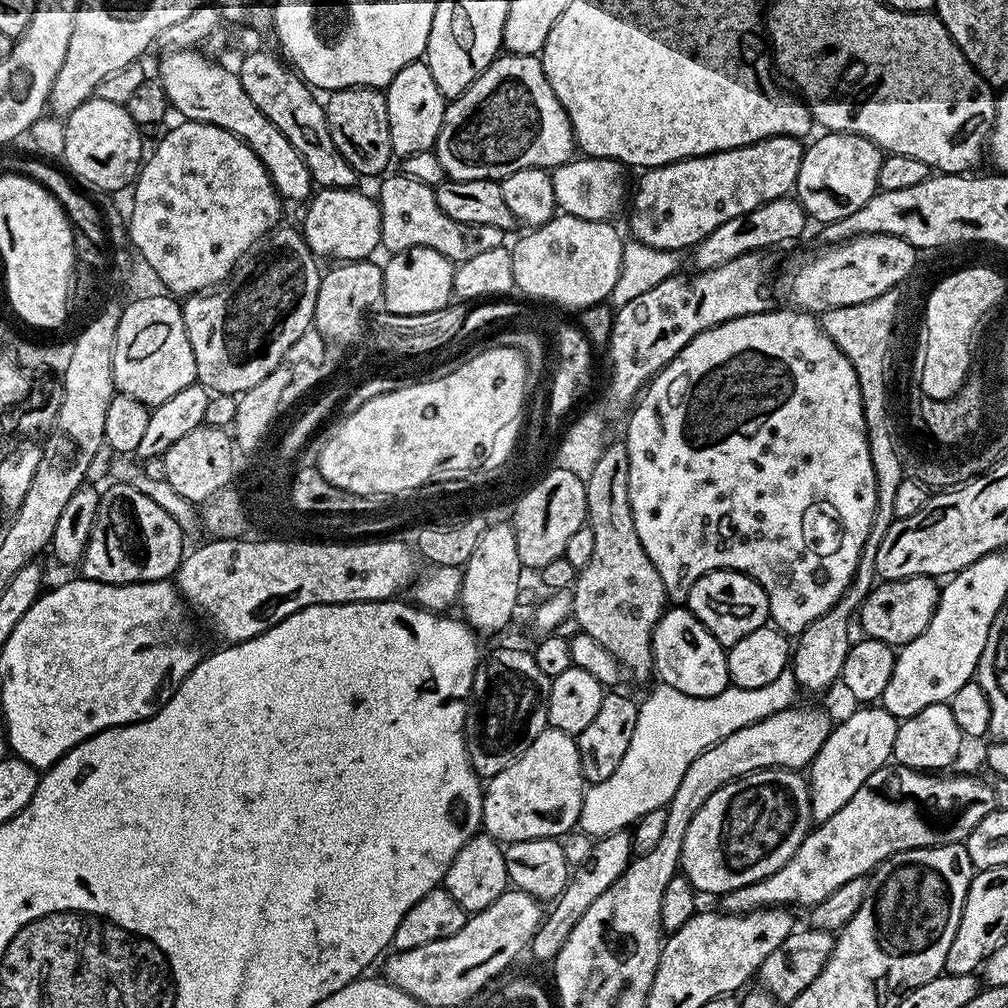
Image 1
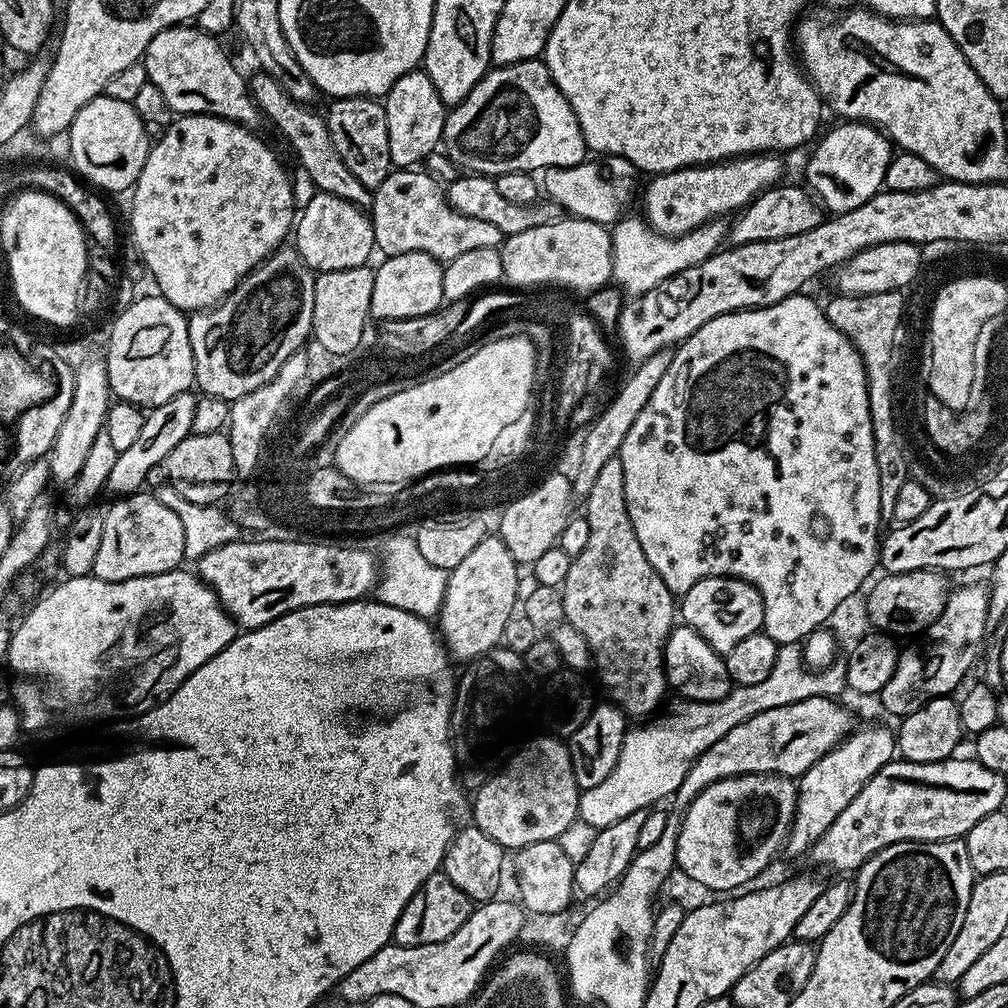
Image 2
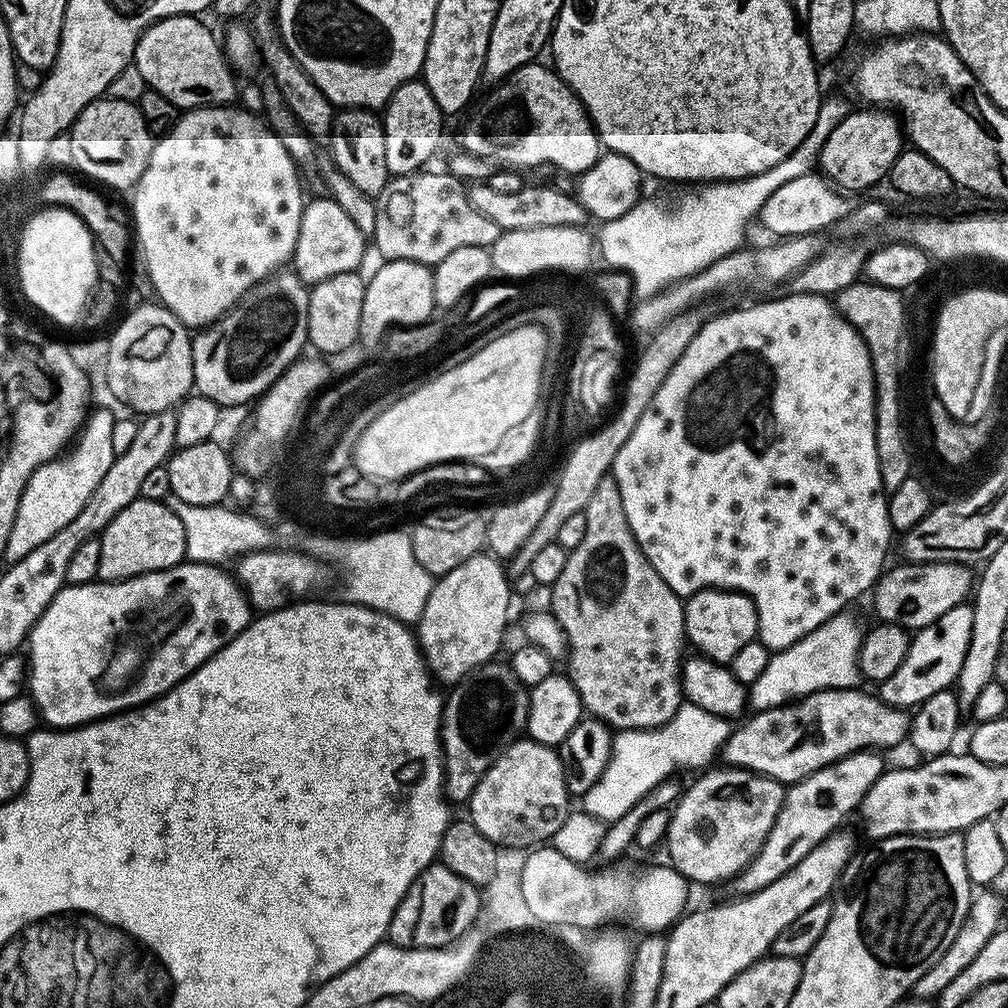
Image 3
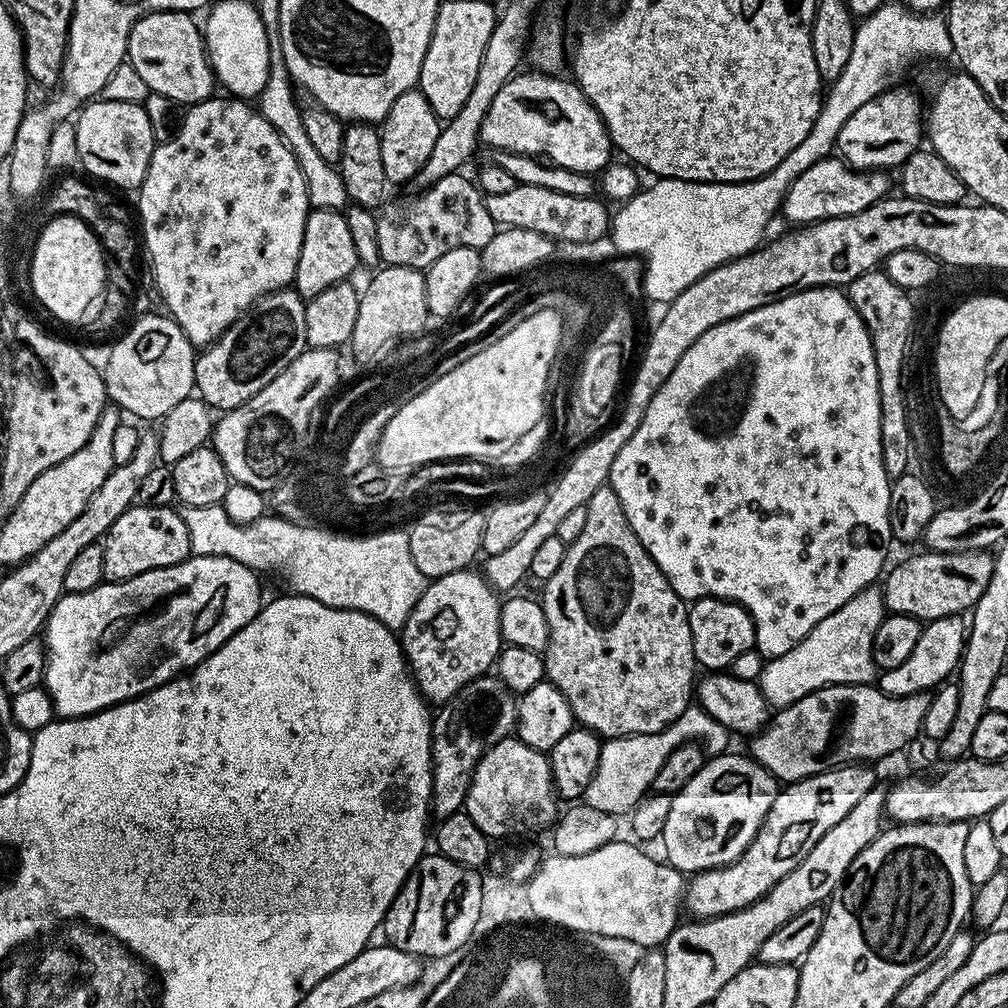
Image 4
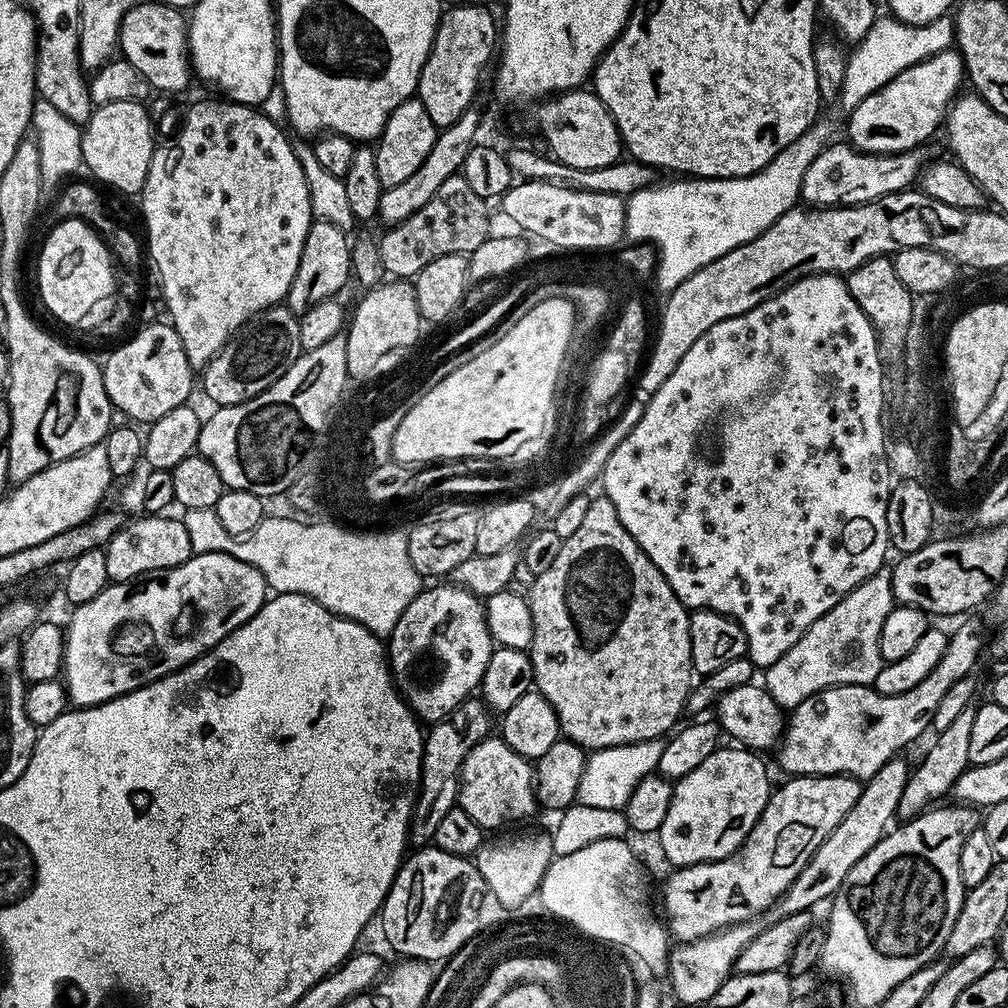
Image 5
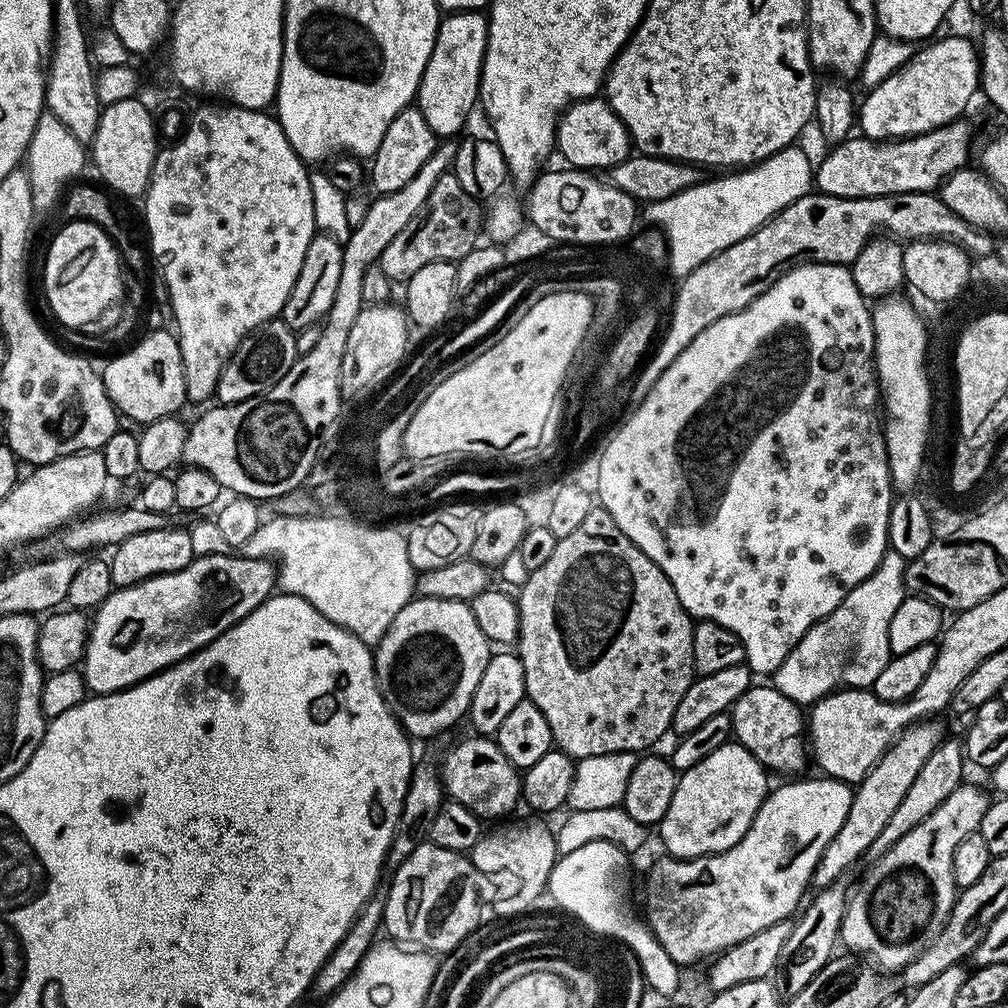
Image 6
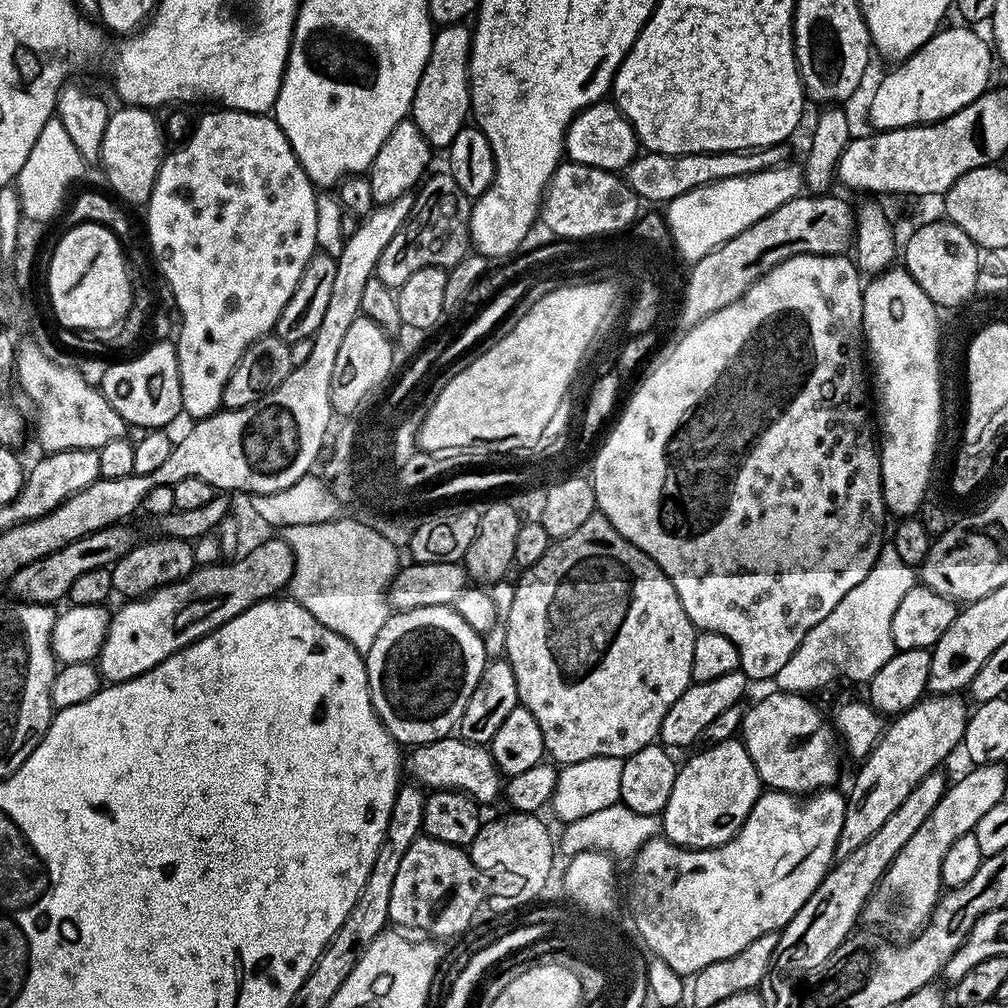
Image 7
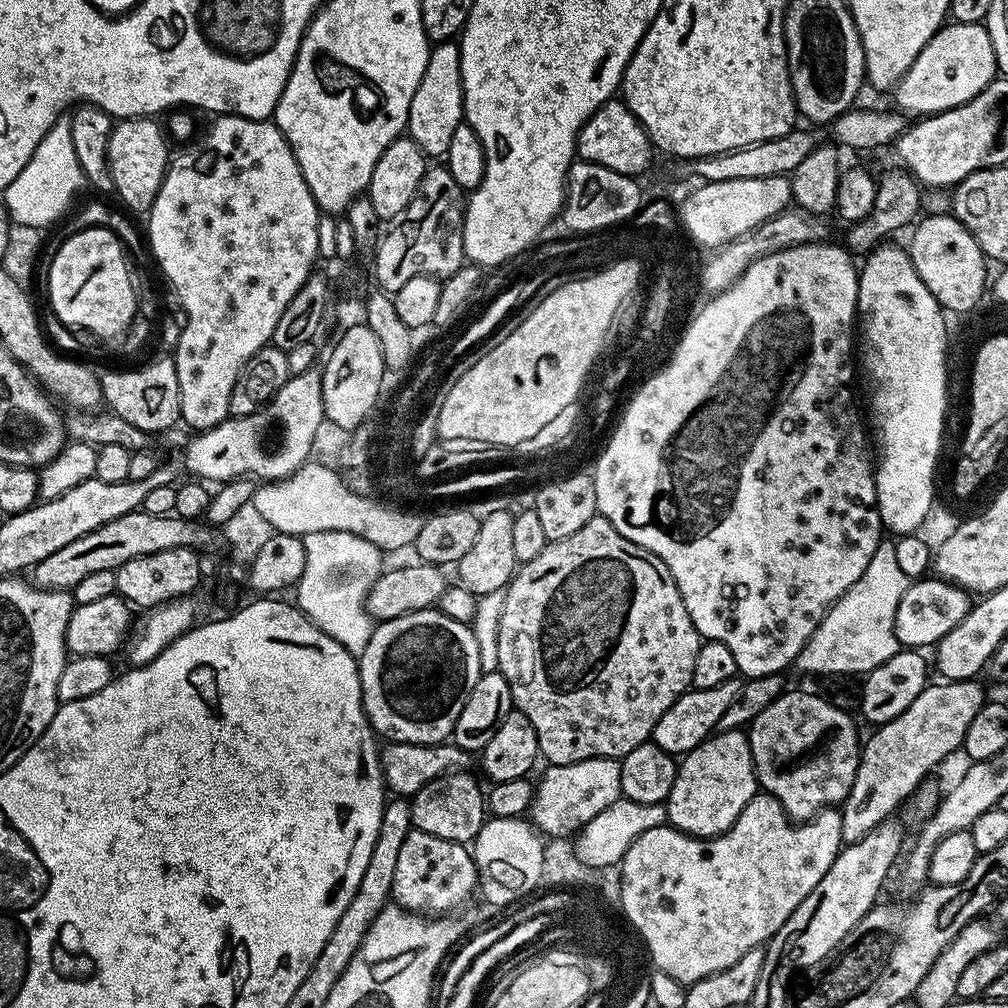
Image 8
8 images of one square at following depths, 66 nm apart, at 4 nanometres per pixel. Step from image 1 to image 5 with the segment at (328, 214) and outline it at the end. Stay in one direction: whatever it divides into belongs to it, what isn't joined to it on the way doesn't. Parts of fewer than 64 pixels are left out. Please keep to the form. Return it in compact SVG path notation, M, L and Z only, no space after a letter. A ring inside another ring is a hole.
M317 219L306 234L306 242L302 246L302 258L298 262L298 274L294 274L294 282L286 297L286 306L297 314L303 314L323 300L331 300L344 288L344 283L352 276L352 245L349 233L339 229L326 220Z

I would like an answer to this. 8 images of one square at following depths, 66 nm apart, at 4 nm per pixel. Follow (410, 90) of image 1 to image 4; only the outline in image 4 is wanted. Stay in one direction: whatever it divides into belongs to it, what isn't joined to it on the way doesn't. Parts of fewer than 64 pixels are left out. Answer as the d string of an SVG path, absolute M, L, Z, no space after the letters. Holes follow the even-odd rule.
M419 90L402 94L402 98L398 98L394 106L390 106L386 118L378 128L382 142L382 167L386 169L389 185L415 181L418 170L422 170L426 158L430 158L434 142L438 142L441 127L440 117L434 114L430 102L426 102Z

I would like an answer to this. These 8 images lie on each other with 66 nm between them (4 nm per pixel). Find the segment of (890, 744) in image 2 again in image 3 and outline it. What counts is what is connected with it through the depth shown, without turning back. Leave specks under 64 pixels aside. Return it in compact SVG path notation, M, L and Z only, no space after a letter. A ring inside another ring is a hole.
M876 750L855 752L791 785L785 791L780 813L766 842L756 857L735 876L737 893L757 892L762 890L762 886L770 886L770 882L782 878L786 870L798 866L798 862L802 862L814 846L821 844L831 832L837 831L843 825L840 823L859 809L870 786L874 786L877 778L885 772L886 763L880 756L883 755Z

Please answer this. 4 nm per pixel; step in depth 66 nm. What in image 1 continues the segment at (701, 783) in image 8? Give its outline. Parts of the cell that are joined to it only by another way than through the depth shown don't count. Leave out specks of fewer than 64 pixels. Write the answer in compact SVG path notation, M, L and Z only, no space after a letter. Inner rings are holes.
M761 768L758 772L749 772L737 780L722 785L706 802L702 810L694 814L690 830L686 830L686 842L682 842L680 866L697 893L709 892L713 898L719 898L726 892L733 892L742 886L750 886L759 880L770 878L802 846L813 827L812 803L808 793L807 779L799 771L791 768Z

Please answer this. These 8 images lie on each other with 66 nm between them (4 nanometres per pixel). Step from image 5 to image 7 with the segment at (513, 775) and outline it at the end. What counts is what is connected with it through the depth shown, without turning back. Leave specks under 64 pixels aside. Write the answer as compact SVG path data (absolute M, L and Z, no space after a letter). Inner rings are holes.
M459 735L443 736L429 744L417 744L406 756L406 772L415 783L428 790L452 788L465 792L481 806L492 804L502 796L502 773L494 762L491 751L483 744L471 744Z

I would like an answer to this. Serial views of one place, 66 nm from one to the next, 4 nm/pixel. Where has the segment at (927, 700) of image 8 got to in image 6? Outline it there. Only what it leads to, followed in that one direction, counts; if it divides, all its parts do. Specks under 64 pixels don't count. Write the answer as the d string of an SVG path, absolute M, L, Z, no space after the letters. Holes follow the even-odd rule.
M929 718L911 724L897 736L892 746L884 751L882 759L866 774L866 778L855 785L852 801L850 802L850 814L846 814L846 822L842 822L842 830L834 834L830 846L822 854L818 866L812 875L811 887L819 890L829 888L831 884L841 879L840 875L855 862L859 856L868 856L870 846L878 834L890 822L890 814L898 810L902 798L906 798L906 790L910 790L914 778L918 778L918 770L926 766L926 758L934 754L934 750L940 744L942 733L936 725L935 719Z

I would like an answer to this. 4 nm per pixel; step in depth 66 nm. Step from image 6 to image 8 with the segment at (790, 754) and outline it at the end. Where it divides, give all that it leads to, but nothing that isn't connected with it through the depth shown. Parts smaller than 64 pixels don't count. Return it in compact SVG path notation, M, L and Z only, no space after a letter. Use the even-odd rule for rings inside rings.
M784 690L747 725L746 735L759 787L780 803L789 820L813 820L823 808L843 805L854 786L862 747L850 713L812 692Z

